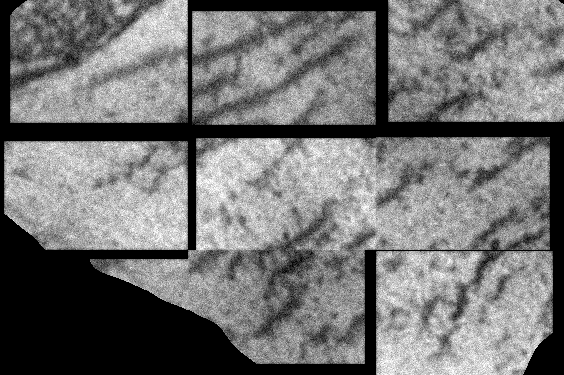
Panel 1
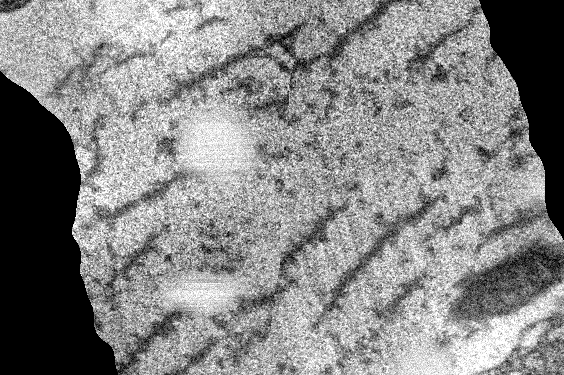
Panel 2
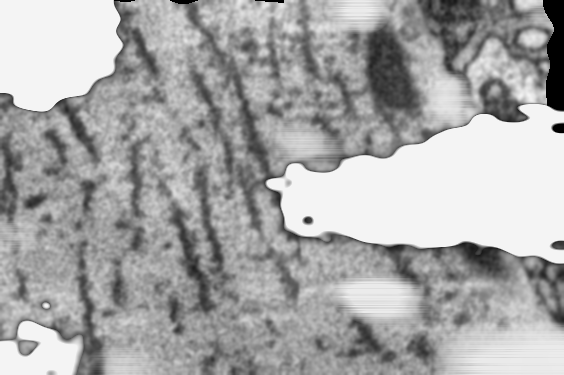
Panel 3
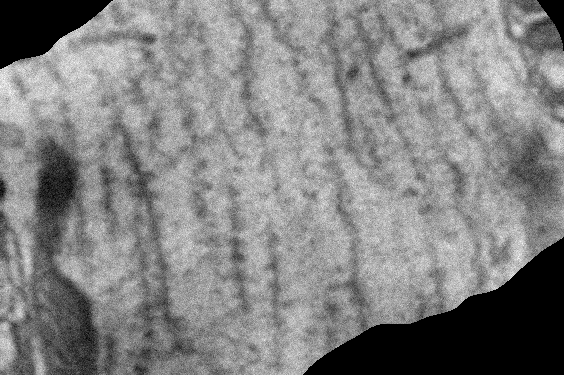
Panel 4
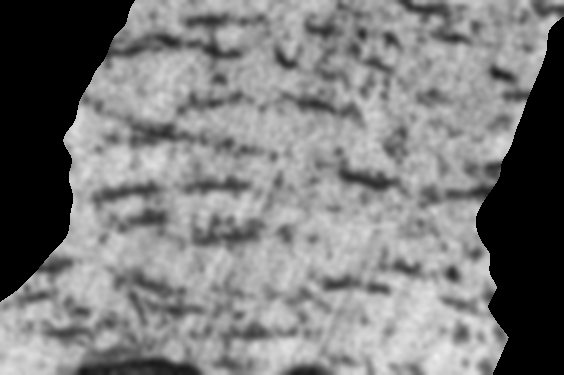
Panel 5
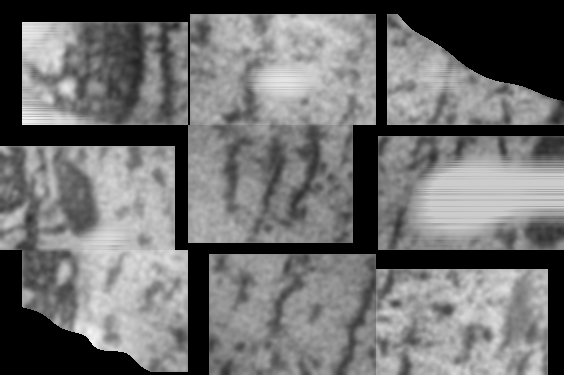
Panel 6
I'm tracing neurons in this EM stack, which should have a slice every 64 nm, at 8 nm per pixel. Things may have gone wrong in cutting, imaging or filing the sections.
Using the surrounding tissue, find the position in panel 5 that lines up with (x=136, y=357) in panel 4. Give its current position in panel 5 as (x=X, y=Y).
(x=136, y=323)

